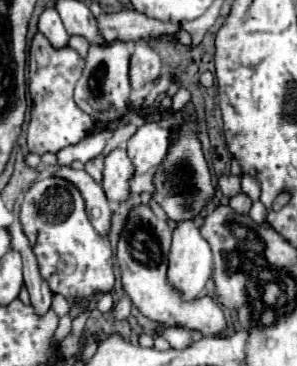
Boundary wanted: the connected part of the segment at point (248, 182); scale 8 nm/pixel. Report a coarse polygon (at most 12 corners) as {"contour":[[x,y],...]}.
{"contour":[[243,173],[243,193],[251,201],[261,193],[255,177]]}

